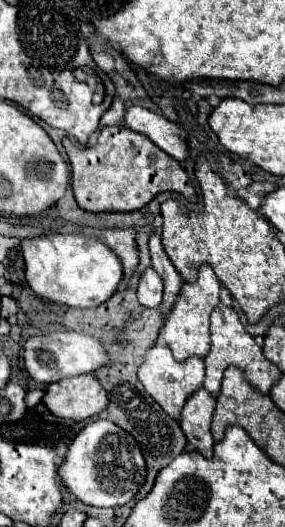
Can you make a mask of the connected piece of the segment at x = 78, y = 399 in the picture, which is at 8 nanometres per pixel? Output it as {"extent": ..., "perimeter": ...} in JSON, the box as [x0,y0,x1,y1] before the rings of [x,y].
{"extent":[42,373,108,421],"perimeter":[[[92,373],[50,383],[42,401],[56,417],[74,421],[94,417],[108,407],[106,389]]]}

